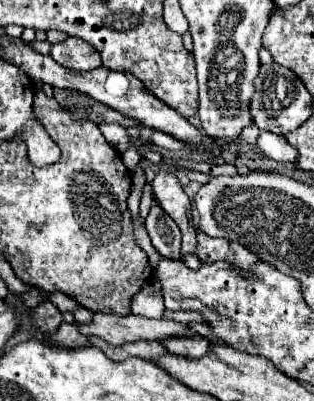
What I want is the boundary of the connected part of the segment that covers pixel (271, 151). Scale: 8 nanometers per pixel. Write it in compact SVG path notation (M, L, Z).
M271 131L259 133L257 147L263 155L267 155L269 159L275 159L275 161L295 163L295 159L297 159L297 151L287 143L287 139L283 135L277 135L277 133L271 133Z

